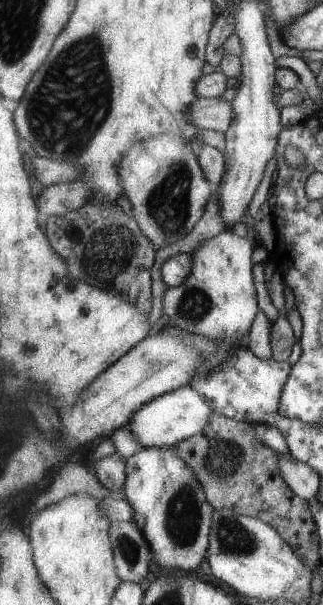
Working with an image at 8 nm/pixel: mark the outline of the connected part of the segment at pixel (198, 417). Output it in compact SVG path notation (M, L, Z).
M183 386L172 392L157 396L155 400L149 401L134 413L133 419L127 427L141 442L143 448L165 448L176 446L180 441L188 440L196 433L203 431L211 414L215 412L209 405L206 397L203 397L191 386Z

